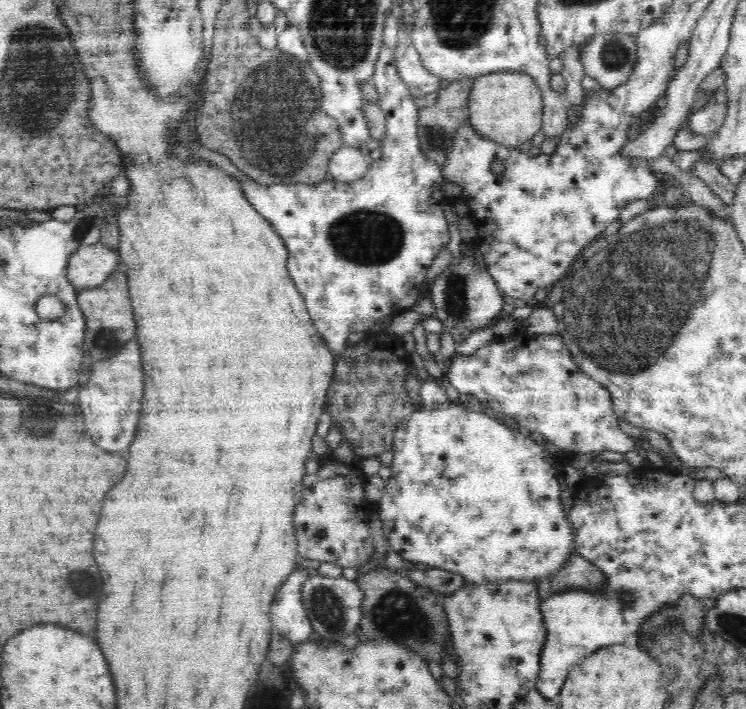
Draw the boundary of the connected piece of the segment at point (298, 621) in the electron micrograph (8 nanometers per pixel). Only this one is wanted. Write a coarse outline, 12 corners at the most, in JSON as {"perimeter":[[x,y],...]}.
{"perimeter":[[306,569],[292,571],[270,608],[272,624],[294,644],[313,631],[299,590]]}

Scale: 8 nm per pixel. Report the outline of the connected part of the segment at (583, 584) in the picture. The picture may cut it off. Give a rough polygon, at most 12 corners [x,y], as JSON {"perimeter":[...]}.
{"perimeter":[[576,552],[550,578],[555,593],[598,592],[604,573]]}

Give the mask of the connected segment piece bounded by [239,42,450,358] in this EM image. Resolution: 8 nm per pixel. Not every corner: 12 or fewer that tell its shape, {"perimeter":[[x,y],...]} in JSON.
{"perimeter":[[383,42],[382,156],[244,197],[336,357],[450,242],[442,169]]}

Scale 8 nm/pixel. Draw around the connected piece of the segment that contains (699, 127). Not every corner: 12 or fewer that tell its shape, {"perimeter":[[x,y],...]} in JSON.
{"perimeter":[[726,99],[710,100],[687,118],[696,136],[710,136],[724,124]]}

